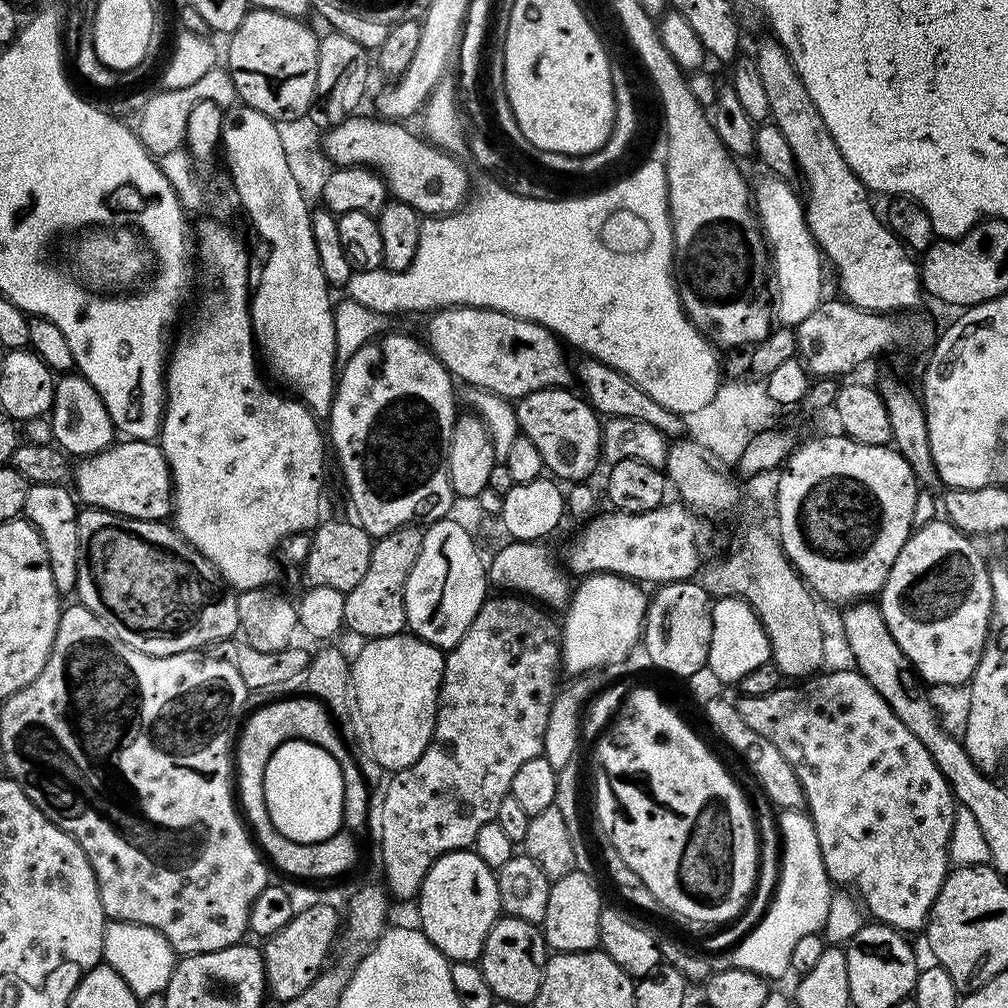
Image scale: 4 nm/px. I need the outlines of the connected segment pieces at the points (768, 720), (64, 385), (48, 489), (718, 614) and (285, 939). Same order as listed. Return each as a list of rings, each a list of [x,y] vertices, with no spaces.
[[[851,667],[848,668],[840,668],[837,672],[821,671],[805,679],[801,683],[804,684],[801,688],[781,686],[765,696],[741,695],[740,700],[735,701],[735,706],[742,714],[742,718],[746,718],[750,730],[758,730],[758,734],[762,734],[766,742],[774,742],[774,746],[782,750],[782,758],[786,758],[786,762],[790,762],[790,766],[798,774],[798,782],[802,782],[802,790],[806,797],[806,812],[812,817],[812,825],[816,828],[818,846],[828,879],[833,885],[847,886],[851,889],[858,897],[863,911],[867,915],[869,912],[872,915],[869,917],[875,923],[885,924],[905,934],[919,933],[927,921],[928,911],[934,906],[934,898],[938,898],[938,890],[942,888],[942,882],[948,877],[950,871],[948,843],[954,828],[958,801],[953,796],[952,787],[942,774],[942,770],[938,770],[934,758],[930,758],[930,750],[926,750],[926,746],[922,746],[922,742],[918,742],[918,738],[914,738],[914,734],[906,730],[906,722],[902,722],[902,718],[898,718],[898,714],[890,710],[886,698],[882,698],[882,694],[878,694],[878,690],[874,690],[874,686],[866,682],[862,673]]]
[[[64,374],[56,380],[54,402],[50,413],[52,439],[69,457],[93,456],[114,443],[112,419],[94,386],[79,374]]]
[[[33,483],[26,494],[26,506],[22,513],[23,519],[38,530],[46,546],[56,590],[61,594],[71,593],[75,589],[78,572],[78,500],[69,489],[68,493],[64,488],[63,483]]]
[[[721,596],[712,606],[712,633],[707,671],[712,671],[724,684],[739,685],[758,666],[769,663],[772,647],[766,638],[766,630],[756,617],[756,611],[737,596]]]
[[[312,904],[309,908],[304,908],[295,913],[290,922],[286,922],[286,926],[282,926],[282,930],[278,930],[273,936],[267,937],[263,941],[262,951],[264,954],[264,973],[266,974],[266,978],[268,979],[268,992],[270,993],[271,999],[272,996],[277,1002],[283,1002],[289,1000],[290,998],[298,998],[298,994],[302,994],[302,990],[306,990],[315,980],[320,977],[320,973],[324,971],[326,965],[329,963],[328,955],[332,952],[332,944],[334,948],[334,941],[337,939],[338,933],[342,928],[342,916],[338,911],[336,913],[336,908],[332,904]]]

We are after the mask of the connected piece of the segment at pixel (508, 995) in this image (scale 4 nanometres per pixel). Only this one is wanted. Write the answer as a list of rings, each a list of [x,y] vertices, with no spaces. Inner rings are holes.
[[[501,915],[494,922],[490,934],[486,934],[478,963],[497,1001],[528,1006],[538,994],[538,986],[542,986],[544,964],[549,955],[543,931],[537,925],[522,922],[522,918]]]

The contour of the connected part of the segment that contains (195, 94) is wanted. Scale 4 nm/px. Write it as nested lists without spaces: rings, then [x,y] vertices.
[[[222,66],[210,69],[198,82],[194,82],[191,86],[164,88],[159,91],[156,93],[153,91],[149,95],[145,110],[136,122],[136,133],[139,140],[144,148],[156,158],[177,152],[183,147],[186,123],[189,122],[190,112],[198,101],[214,101],[220,107],[230,108],[235,105],[238,98],[233,78],[229,75],[227,69]]]

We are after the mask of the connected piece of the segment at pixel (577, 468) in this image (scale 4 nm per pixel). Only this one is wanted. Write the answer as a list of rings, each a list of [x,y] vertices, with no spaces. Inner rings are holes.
[[[547,388],[528,394],[515,405],[519,431],[541,451],[545,469],[557,479],[582,482],[600,462],[602,422],[588,401],[575,391]]]

